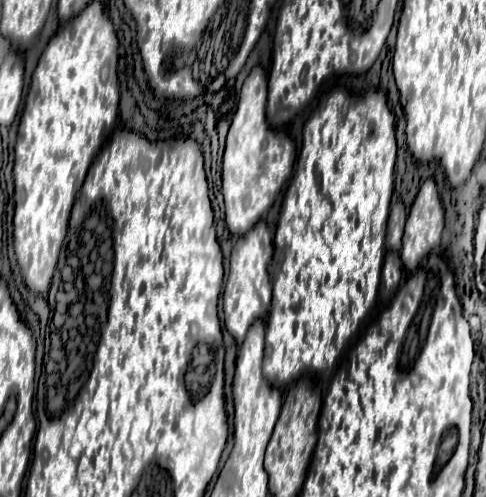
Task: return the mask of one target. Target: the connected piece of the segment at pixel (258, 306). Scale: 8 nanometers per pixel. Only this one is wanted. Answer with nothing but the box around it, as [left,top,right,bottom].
[222,221,272,345]

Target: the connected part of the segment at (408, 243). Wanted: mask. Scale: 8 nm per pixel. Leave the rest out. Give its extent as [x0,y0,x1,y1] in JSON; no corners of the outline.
[402,179,444,273]

